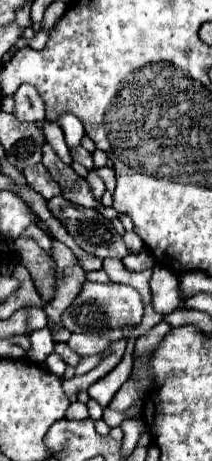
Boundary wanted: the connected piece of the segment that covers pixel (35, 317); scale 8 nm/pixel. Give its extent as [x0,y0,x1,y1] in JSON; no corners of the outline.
[28,307,48,333]

